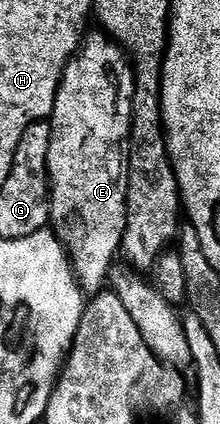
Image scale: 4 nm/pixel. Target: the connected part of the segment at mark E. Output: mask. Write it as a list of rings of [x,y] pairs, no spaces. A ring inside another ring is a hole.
[[[95,31],[83,38],[82,44],[76,50],[60,80],[60,86],[56,92],[54,111],[50,118],[52,134],[50,135],[50,155],[48,156],[48,172],[46,174],[50,186],[50,228],[56,234],[56,238],[64,244],[64,250],[68,252],[68,258],[72,261],[72,268],[76,270],[76,279],[80,282],[85,294],[95,295],[109,284],[115,259],[121,252],[124,244],[124,232],[128,226],[128,175],[126,172],[126,150],[132,136],[132,100],[136,94],[136,75],[125,50],[117,45],[107,33]]]

